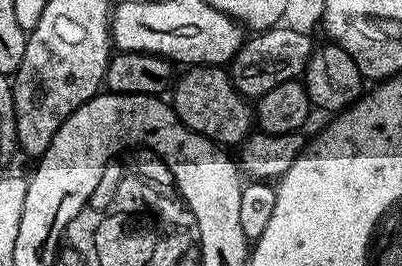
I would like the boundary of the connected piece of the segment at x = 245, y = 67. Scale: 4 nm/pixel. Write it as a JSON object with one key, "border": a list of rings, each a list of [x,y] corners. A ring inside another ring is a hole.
{"border":[[[284,24],[269,27],[251,37],[251,40],[246,39],[242,43],[240,52],[229,64],[233,86],[242,97],[251,100],[261,98],[281,83],[298,79],[315,49],[315,42],[312,42],[314,39],[310,35],[291,30]]]}

